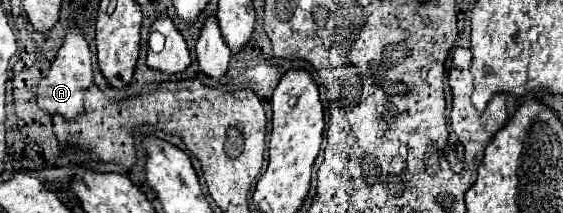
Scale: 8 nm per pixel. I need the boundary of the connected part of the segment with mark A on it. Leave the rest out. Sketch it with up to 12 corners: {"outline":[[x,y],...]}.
{"outline":[[68,29],[50,73],[38,83],[38,107],[54,117],[84,113],[92,85],[90,49]]}

